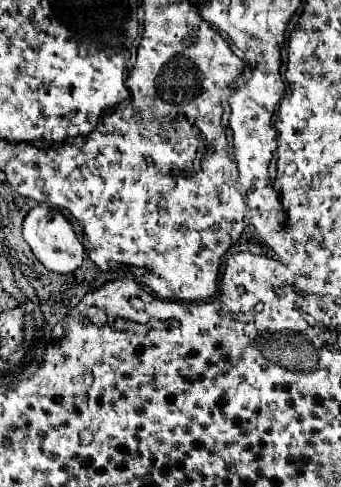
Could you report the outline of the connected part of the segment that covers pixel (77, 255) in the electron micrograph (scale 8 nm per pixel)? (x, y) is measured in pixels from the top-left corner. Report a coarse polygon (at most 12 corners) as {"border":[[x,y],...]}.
{"border":[[48,205],[24,219],[26,243],[54,273],[82,265],[84,247]]}

